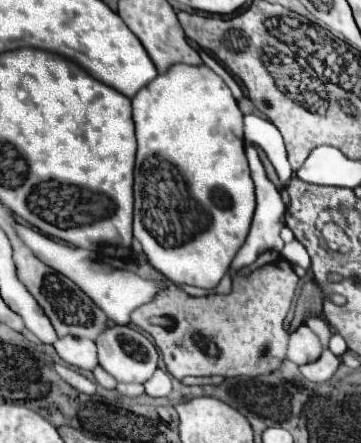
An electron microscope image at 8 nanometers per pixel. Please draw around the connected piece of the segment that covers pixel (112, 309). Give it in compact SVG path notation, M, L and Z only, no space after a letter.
M17 225L17 233L25 241L25 245L37 255L37 259L41 259L45 265L53 267L55 271L69 277L75 285L79 285L79 289L83 289L83 293L87 293L87 297L91 297L91 301L95 301L95 305L99 305L99 309L103 309L103 313L107 313L107 317L117 325L127 325L131 311L135 311L143 303L149 303L161 287L159 283L155 285L155 281L147 281L135 273L119 271L105 263L99 263L93 259L93 253L79 247L71 247L61 241L53 241L25 225Z

